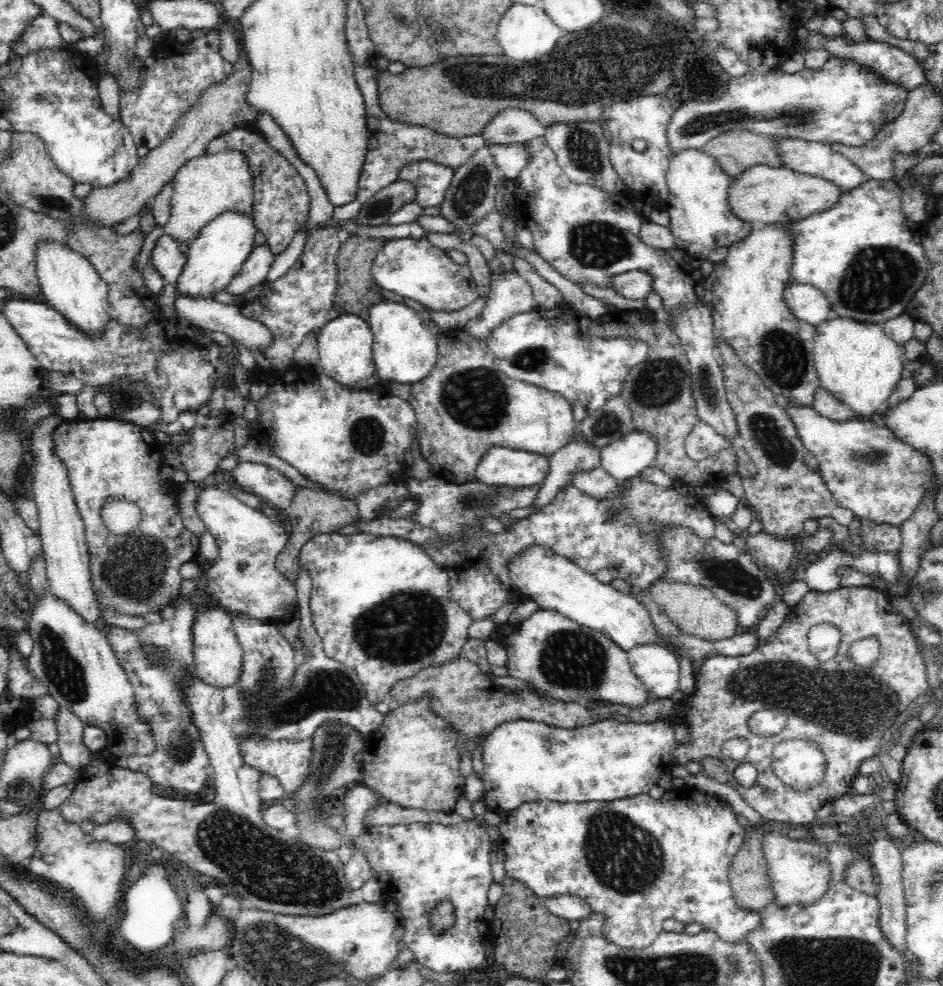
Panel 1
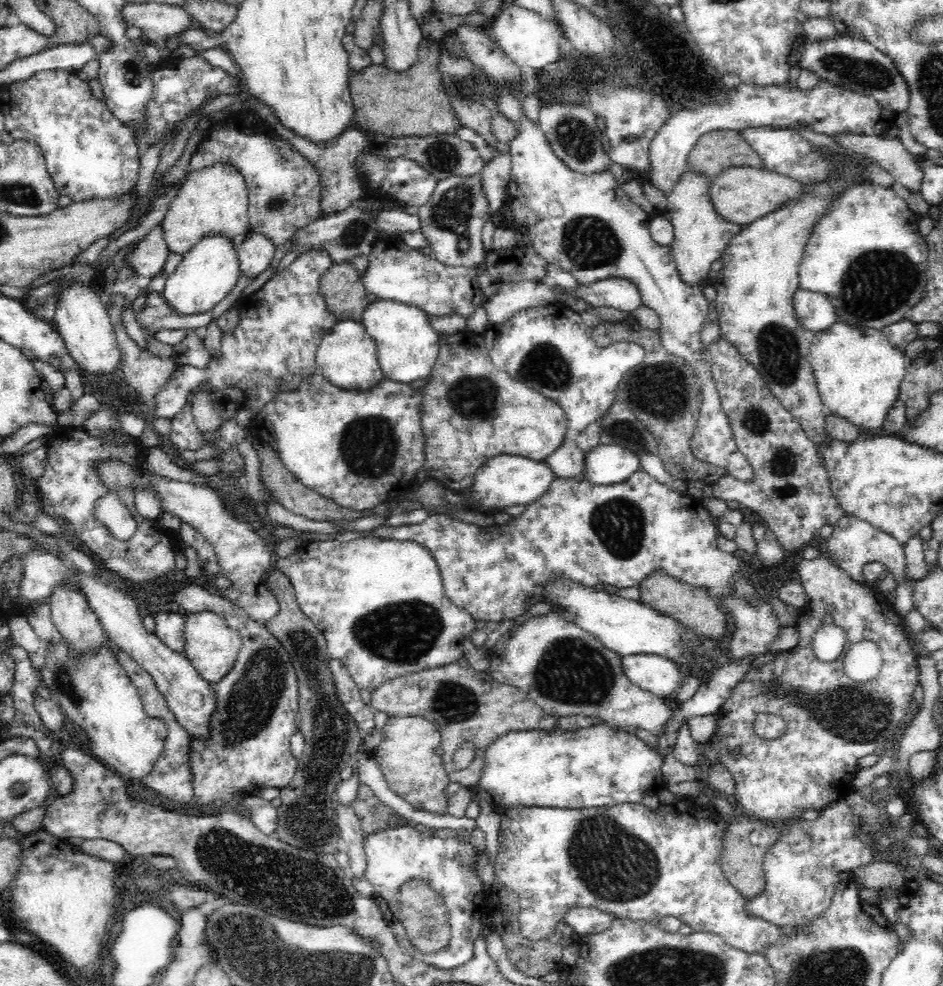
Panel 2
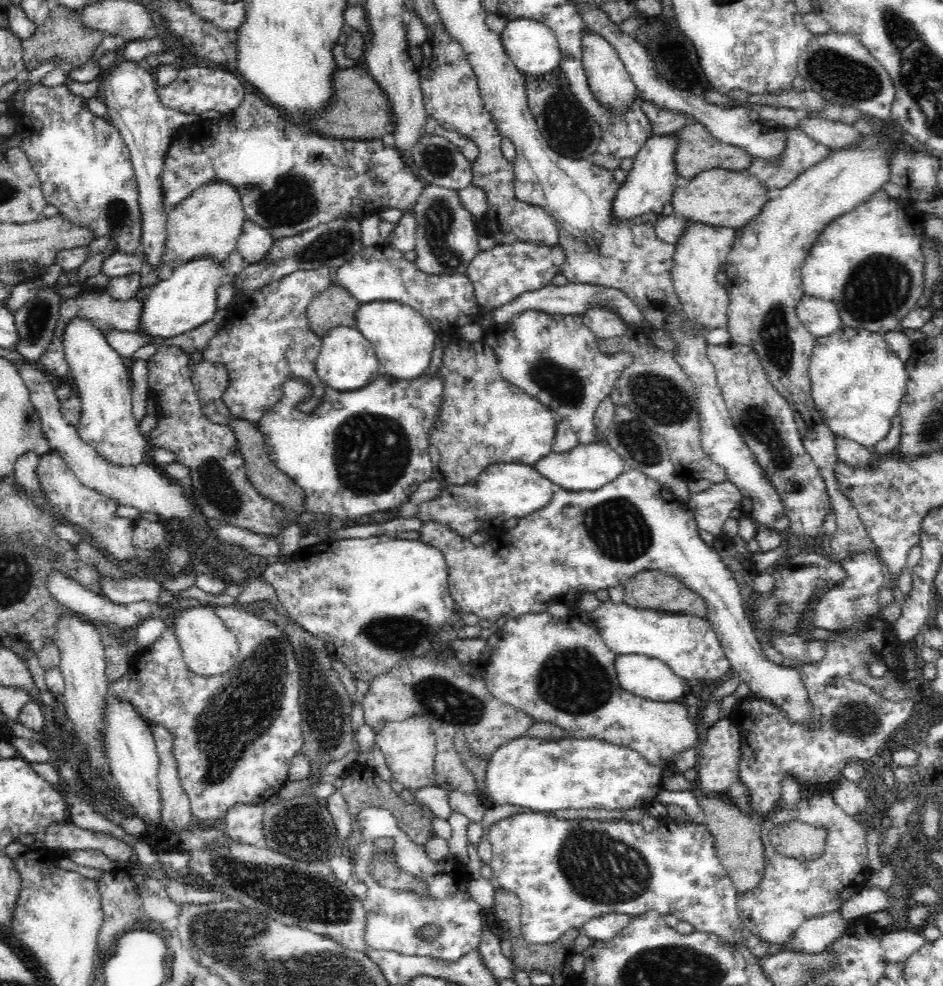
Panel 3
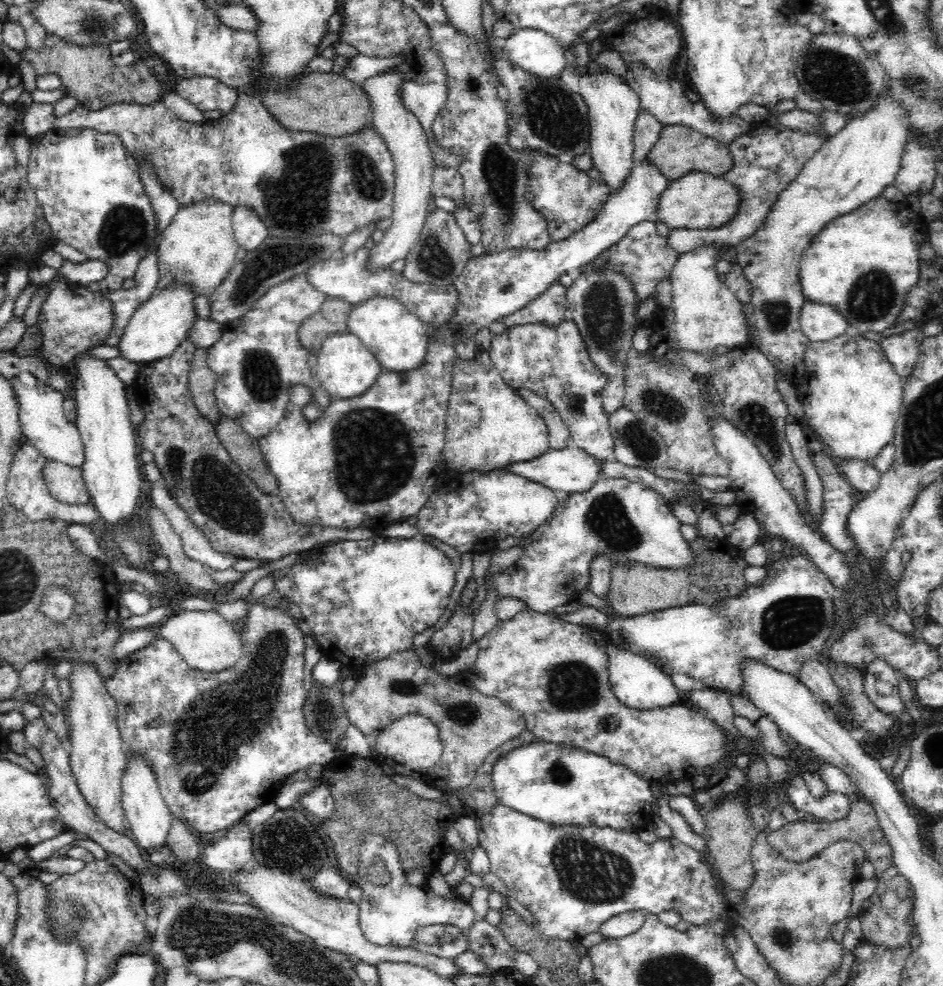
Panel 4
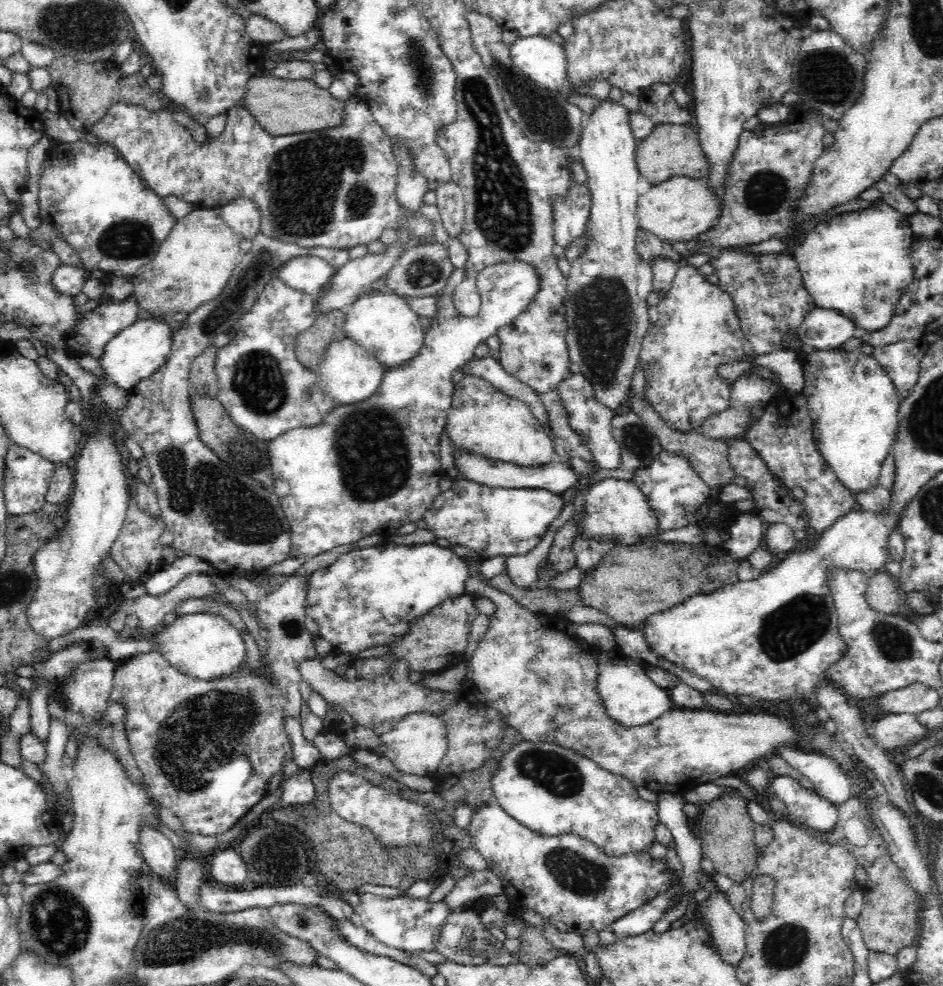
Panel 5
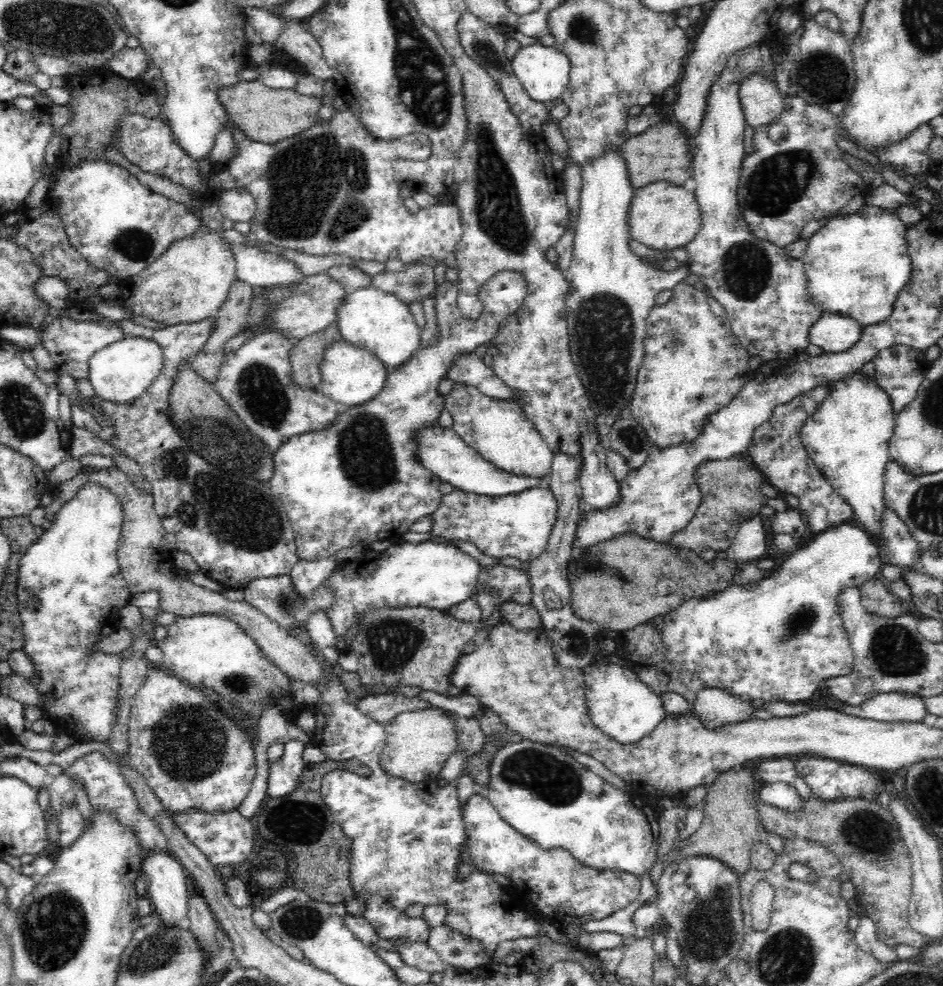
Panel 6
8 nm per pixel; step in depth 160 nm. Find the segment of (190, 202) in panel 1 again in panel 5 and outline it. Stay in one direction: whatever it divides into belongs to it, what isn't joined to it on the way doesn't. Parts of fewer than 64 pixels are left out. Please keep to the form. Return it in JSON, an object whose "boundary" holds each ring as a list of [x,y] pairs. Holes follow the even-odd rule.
{"boundary":[[[220,208],[194,209],[175,223],[167,238],[160,244],[155,258],[130,277],[133,284],[133,295],[139,308],[150,313],[176,314],[194,312],[204,302],[216,298],[224,290],[232,277],[238,258],[242,254],[238,243],[241,239],[222,219]]]}

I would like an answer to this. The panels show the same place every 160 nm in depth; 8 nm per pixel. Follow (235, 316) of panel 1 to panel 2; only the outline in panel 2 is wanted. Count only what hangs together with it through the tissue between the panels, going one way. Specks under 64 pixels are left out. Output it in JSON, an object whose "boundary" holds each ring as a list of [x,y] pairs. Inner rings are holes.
{"boundary":[[[150,291],[142,310],[134,313],[136,322],[148,333],[158,333],[160,330],[200,330],[208,327],[212,322],[210,312],[199,311],[198,314],[177,314],[168,302],[164,302],[162,295]]]}

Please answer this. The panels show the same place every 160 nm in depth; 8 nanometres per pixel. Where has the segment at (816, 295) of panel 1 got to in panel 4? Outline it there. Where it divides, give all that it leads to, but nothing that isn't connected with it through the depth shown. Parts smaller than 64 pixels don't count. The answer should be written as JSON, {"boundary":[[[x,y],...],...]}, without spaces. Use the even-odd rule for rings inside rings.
{"boundary":[[[808,300],[801,308],[799,324],[810,342],[827,342],[838,338],[851,326],[832,306]]]}

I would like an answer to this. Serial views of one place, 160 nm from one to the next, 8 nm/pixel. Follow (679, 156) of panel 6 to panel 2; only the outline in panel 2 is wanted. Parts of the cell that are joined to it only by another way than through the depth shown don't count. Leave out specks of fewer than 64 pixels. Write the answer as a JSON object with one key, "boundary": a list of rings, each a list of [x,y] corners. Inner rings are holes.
{"boundary":[[[717,130],[698,139],[687,158],[688,169],[715,177],[737,166],[762,167],[761,155],[737,130]]]}

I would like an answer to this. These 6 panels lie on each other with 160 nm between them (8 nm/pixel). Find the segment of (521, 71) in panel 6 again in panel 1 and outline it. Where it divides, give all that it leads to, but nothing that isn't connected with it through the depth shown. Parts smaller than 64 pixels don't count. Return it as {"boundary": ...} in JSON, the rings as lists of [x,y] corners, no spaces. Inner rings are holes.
{"boundary":[[[513,4],[499,20],[496,39],[503,48],[503,55],[526,62],[534,62],[554,50],[565,32],[552,22],[545,10],[538,6]]]}

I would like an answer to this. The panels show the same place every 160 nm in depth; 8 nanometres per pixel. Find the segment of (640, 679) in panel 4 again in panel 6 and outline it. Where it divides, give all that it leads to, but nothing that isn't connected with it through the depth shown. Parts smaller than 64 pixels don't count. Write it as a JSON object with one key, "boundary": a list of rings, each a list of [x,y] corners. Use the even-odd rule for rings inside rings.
{"boundary":[[[590,664],[585,666],[586,707],[593,720],[610,739],[624,743],[636,743],[650,735],[655,726],[667,718],[662,698],[636,678],[630,668],[616,664]]]}

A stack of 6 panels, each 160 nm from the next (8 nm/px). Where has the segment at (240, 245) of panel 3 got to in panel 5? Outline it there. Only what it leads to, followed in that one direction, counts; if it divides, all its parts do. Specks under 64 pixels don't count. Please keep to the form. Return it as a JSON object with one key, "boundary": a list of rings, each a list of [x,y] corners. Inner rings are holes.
{"boundary":[[[238,198],[220,207],[220,211],[222,219],[240,239],[253,241],[262,232],[261,213],[255,203],[248,198]]]}

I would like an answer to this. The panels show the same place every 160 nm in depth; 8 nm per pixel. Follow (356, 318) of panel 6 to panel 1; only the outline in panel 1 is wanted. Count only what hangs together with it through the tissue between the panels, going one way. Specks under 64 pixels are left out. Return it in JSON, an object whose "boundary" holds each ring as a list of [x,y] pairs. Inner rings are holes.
{"boundary":[[[386,300],[386,302],[379,302],[369,308],[367,322],[373,335],[374,366],[384,382],[396,381],[412,385],[420,382],[427,374],[430,374],[437,363],[437,342],[442,331],[430,319],[430,315],[426,311],[416,311],[404,303],[398,304],[398,302],[388,302]]]}

